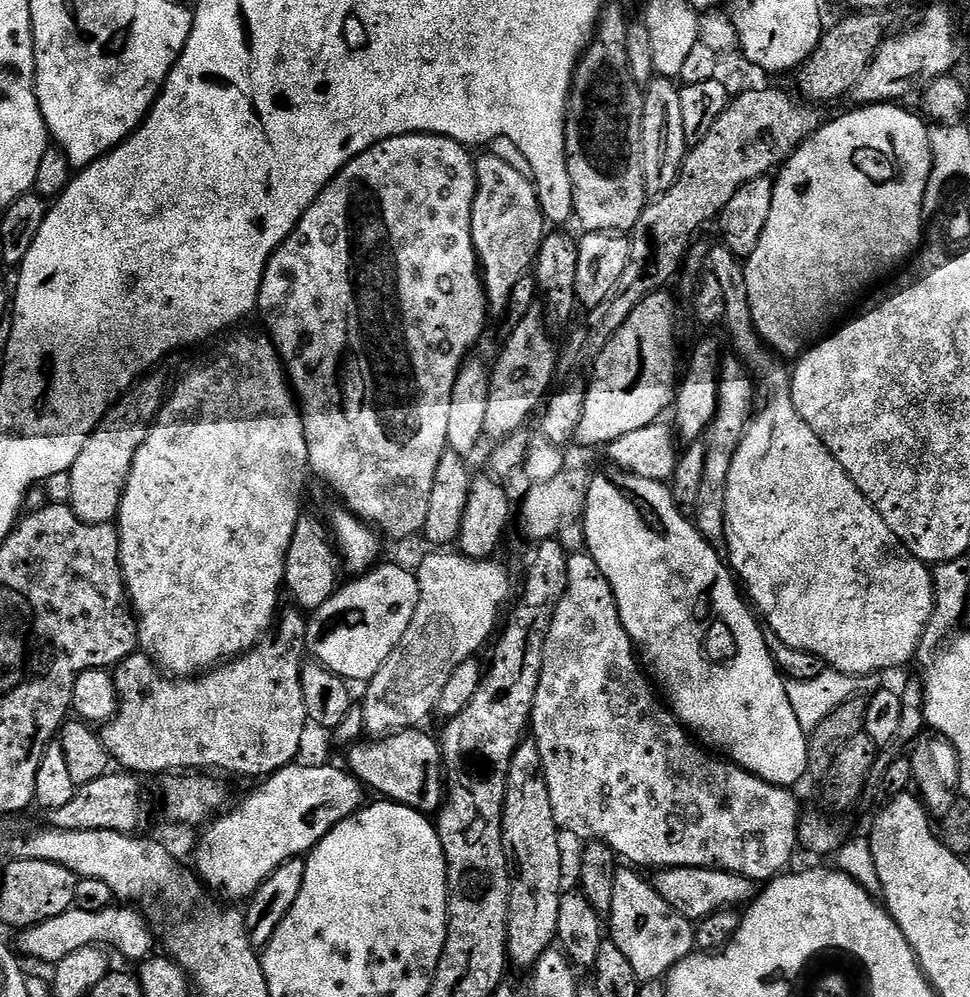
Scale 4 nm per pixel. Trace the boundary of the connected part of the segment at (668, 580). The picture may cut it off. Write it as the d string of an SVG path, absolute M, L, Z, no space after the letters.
M612 470L609 476L593 475L588 485L588 501L584 507L583 524L584 540L588 543L586 551L594 558L594 562L598 562L598 570L602 570L602 574L606 574L606 582L610 582L610 590L616 599L618 614L622 618L622 626L629 638L632 639L639 659L649 669L652 667L656 671L657 681L655 680L655 683L663 695L664 692L668 695L667 703L670 705L672 715L684 725L685 729L695 733L701 745L715 750L721 757L731 760L732 763L766 782L776 784L779 788L791 789L792 784L798 783L802 778L805 779L809 733L804 732L802 726L798 726L798 717L794 715L794 706L790 706L788 685L780 669L776 667L776 659L766 646L761 621L759 624L752 617L753 609L746 603L745 597L742 595L729 565L722 559L721 553L710 547L706 538L702 538L702 534L696 529L695 523L681 512L679 506L674 502L671 487L667 483L642 478L638 474L623 470Z

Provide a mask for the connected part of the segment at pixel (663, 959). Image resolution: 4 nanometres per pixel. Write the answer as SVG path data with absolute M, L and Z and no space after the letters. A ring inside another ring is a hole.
M617 871L614 886L614 902L610 919L611 943L626 954L630 966L634 966L637 981L658 980L667 977L673 966L693 955L696 948L696 933L693 921L687 920L670 902L663 900L639 871Z

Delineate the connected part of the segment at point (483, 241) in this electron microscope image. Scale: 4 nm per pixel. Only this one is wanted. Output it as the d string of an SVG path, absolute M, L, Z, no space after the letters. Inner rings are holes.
M485 154L484 157L479 157L476 160L476 193L470 230L474 238L474 250L484 281L484 296L488 299L488 307L493 313L507 313L510 294L516 283L535 265L540 244L546 235L546 221L540 208L540 196L536 192L535 183L518 174L507 162L502 162L502 159L494 155Z

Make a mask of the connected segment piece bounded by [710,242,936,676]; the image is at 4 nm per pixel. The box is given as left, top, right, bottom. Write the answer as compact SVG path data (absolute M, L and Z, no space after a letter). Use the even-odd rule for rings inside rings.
M723 242L717 244L717 248L713 247L710 252L710 272L711 275L718 277L722 282L722 295L726 297L726 314L724 315L723 327L728 328L728 336L736 343L737 349L735 348L735 351L737 353L752 352L749 356L746 356L746 364L758 377L763 391L765 388L772 395L768 400L768 405L765 408L763 405L753 415L751 422L748 423L748 428L744 431L742 442L734 454L734 462L730 462L730 478L726 482L727 563L730 565L731 571L742 581L742 584L742 579L744 579L745 585L743 584L743 587L746 592L746 587L748 587L749 593L747 592L747 595L750 600L750 595L752 595L753 600L751 600L751 603L757 609L760 607L768 615L767 627L772 628L774 634L778 634L778 638L782 638L782 642L786 642L786 646L794 646L794 650L813 652L815 656L824 660L829 669L845 672L851 676L871 676L883 673L883 668L900 668L903 664L911 662L912 655L920 648L920 639L925 639L928 625L932 623L932 612L936 609L936 588L932 584L933 569L925 564L923 560L912 555L905 544L890 530L890 526L886 526L882 514L878 514L878 510L874 510L874 506L862 494L862 490L858 490L858 486L854 486L850 474L846 474L846 470L842 470L842 466L836 461L834 454L830 454L830 450L826 450L826 446L818 438L818 434L814 434L814 430L810 430L810 426L800 417L798 410L792 405L792 385L789 369L787 367L784 369L779 364L781 361L771 351L762 347L761 338L756 333L756 327L752 321L750 294L748 293L746 274L744 273L745 261L732 253L727 244Z

